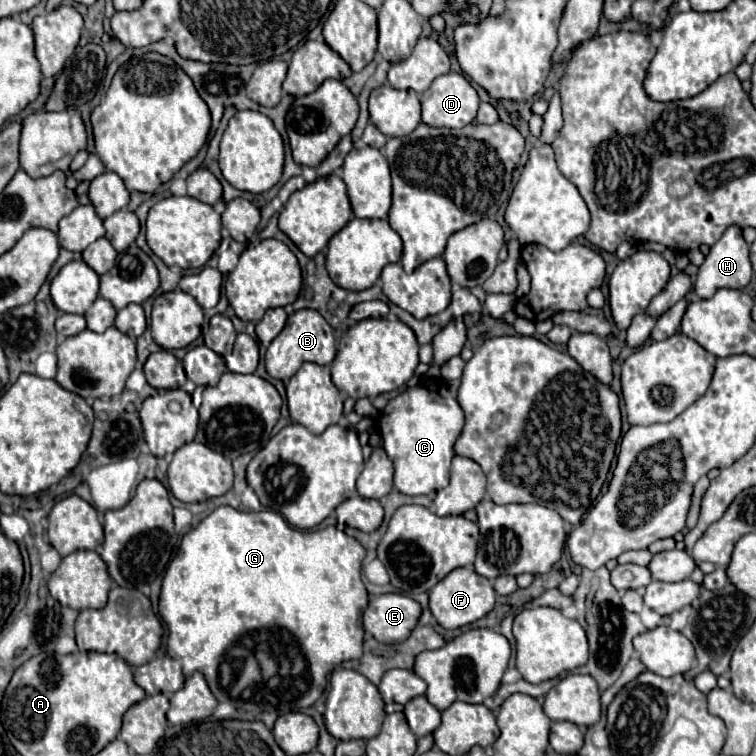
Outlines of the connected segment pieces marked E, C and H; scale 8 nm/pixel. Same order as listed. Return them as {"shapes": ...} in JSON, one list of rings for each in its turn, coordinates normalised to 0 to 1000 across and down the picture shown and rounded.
{"shapes":[[[[504,786],[488,794],[480,810],[483,836],[491,836],[496,847],[507,852],[522,852],[541,841],[552,828],[557,802],[536,786]]],[[[586,503],[538,513],[512,532],[499,553],[499,563],[507,593],[522,616],[522,643],[528,651],[541,656],[570,653],[594,640],[594,614],[602,603],[599,587],[612,561],[612,542]]],[[[967,299],[962,302],[962,307],[956,307],[956,312],[940,325],[940,333],[935,336],[933,347],[925,354],[922,370],[919,370],[919,389],[925,394],[940,394],[951,381],[985,381],[993,373],[996,365],[996,354],[991,340],[991,325],[983,317],[980,302]]]]}

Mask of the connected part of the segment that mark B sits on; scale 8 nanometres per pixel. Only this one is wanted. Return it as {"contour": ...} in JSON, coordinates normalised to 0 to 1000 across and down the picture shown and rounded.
{"contour":[[[393,410],[390,415],[385,415],[380,421],[374,439],[358,452],[358,458],[351,466],[353,495],[369,503],[382,503],[401,479],[435,481],[440,479],[440,474],[443,474],[443,437],[417,410]]]}

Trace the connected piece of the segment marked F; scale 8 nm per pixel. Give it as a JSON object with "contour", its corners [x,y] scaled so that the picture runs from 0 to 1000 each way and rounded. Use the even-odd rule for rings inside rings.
{"contour":[[[623,749],[618,751],[602,751],[602,757],[594,757],[575,778],[567,783],[567,807],[581,828],[602,833],[610,828],[618,828],[634,817],[639,817],[655,799],[655,780],[649,770],[634,759]]]}

